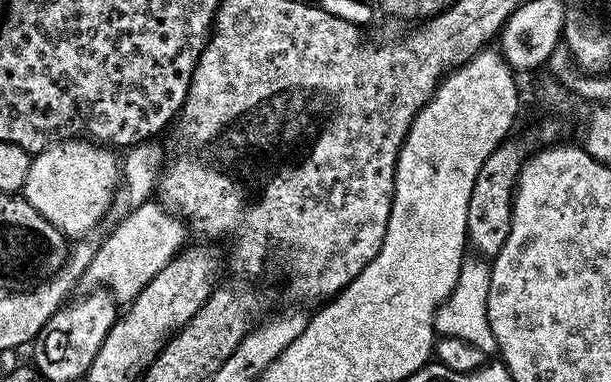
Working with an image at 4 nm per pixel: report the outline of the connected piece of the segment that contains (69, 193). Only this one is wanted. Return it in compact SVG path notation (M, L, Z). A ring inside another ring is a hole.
M89 138L61 140L31 159L21 195L67 238L82 238L111 211L120 183L120 160L109 147Z

